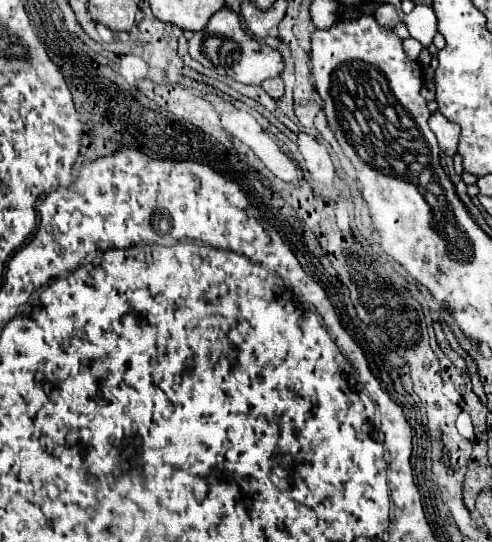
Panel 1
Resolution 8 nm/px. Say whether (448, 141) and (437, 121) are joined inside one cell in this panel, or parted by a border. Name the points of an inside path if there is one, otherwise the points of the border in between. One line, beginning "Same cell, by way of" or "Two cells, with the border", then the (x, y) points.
Same cell, by way of (447, 131)

